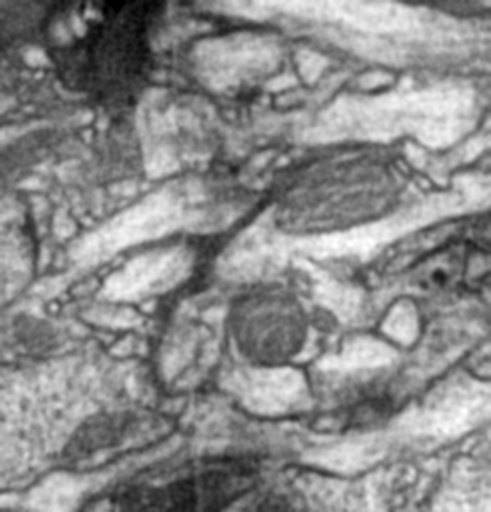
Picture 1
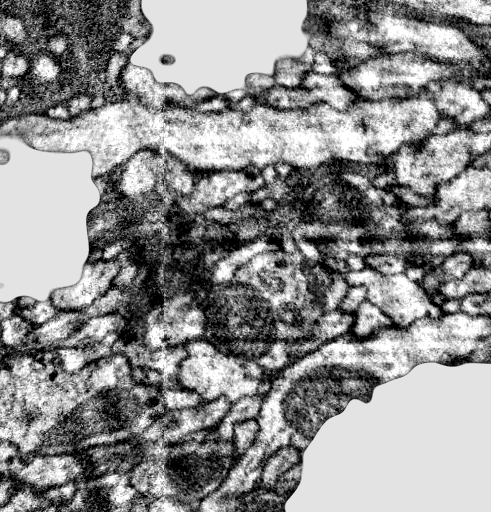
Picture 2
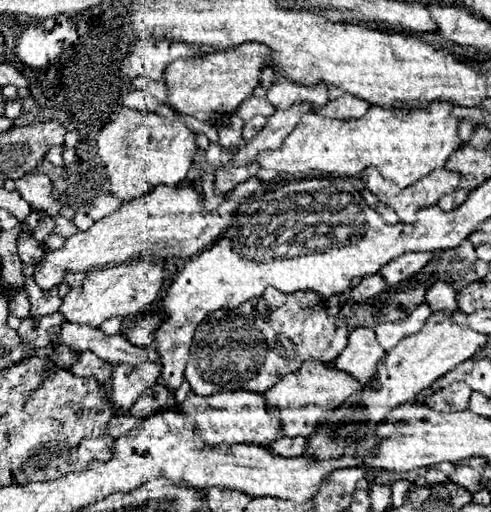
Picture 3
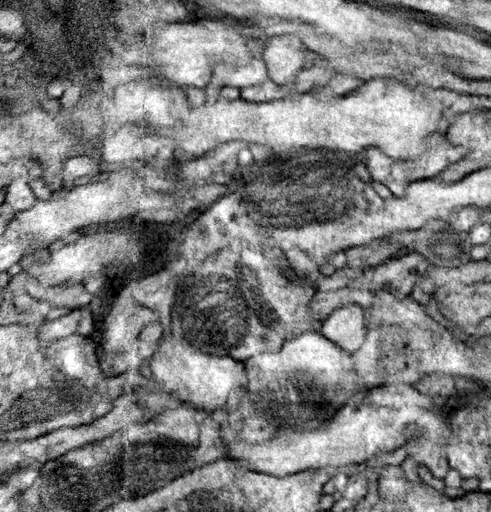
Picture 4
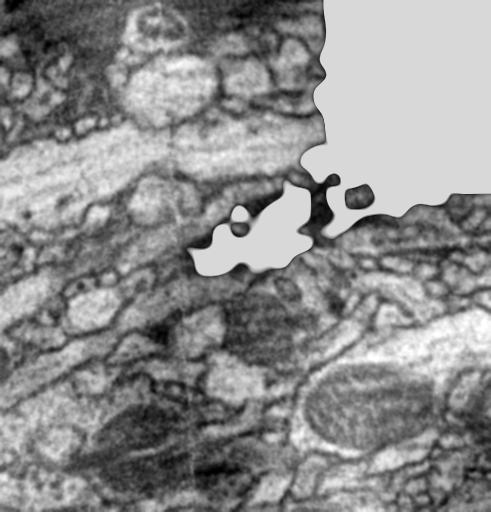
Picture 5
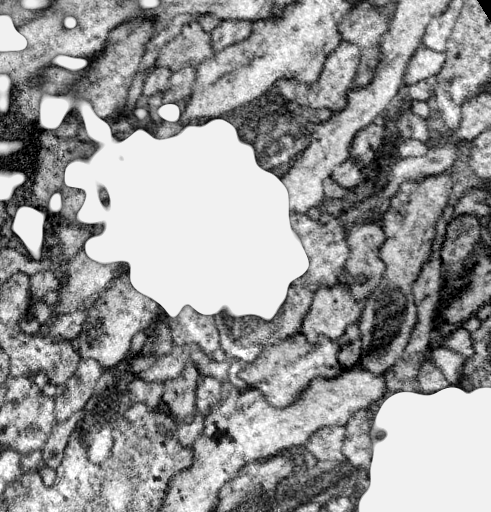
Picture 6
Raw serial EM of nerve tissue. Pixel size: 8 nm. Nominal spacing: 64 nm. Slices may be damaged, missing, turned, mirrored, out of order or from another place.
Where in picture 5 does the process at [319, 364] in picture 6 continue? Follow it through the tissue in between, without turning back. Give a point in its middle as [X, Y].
[228, 377]

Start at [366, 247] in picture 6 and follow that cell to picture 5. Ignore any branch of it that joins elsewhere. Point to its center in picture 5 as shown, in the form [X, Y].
[390, 314]

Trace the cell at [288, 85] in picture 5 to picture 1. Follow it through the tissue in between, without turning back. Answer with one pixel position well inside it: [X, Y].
[308, 58]

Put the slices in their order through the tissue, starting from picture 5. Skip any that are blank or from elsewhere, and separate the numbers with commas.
5, 2, 4, 1, 3, 6

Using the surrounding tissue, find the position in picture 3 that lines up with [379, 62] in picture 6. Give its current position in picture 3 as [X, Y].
[464, 203]

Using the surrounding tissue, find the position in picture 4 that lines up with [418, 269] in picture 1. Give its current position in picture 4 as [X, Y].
[367, 276]

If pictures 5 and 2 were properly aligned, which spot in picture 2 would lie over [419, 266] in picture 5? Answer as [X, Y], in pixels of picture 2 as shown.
[403, 268]

